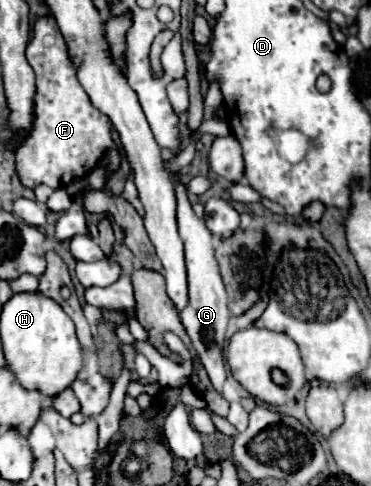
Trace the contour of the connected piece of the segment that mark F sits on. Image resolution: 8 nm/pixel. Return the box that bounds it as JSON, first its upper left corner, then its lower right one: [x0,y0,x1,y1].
[16,16,113,188]

